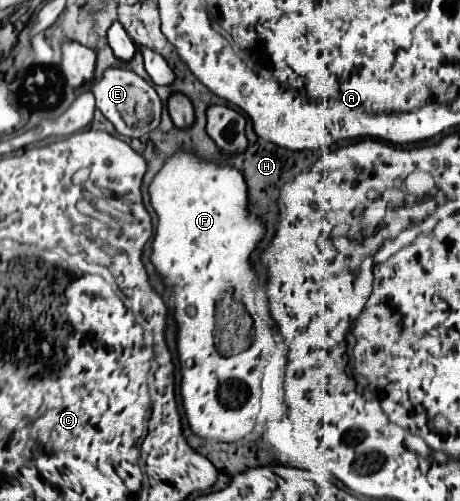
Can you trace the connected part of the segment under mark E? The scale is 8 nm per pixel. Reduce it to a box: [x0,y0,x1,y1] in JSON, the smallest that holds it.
[90,67,162,137]

